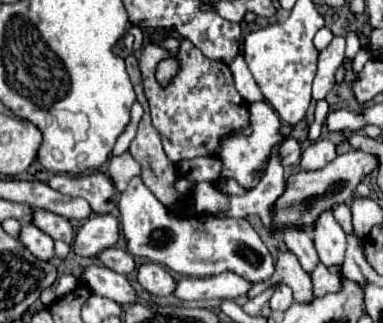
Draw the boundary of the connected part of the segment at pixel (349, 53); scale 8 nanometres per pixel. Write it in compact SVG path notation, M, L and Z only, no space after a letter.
M349 33L347 35L347 51L345 51L345 59L353 59L361 49L361 37L357 33Z

